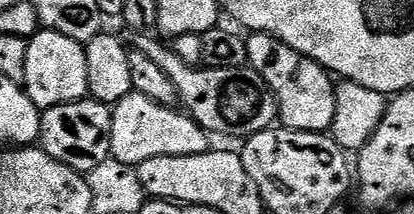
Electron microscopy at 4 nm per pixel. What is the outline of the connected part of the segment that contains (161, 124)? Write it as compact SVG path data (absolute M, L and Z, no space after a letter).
M134 90L112 107L111 158L130 167L137 168L150 157L194 157L206 153L210 150L207 135L183 110L158 105L158 101L150 101L150 97L142 97Z

